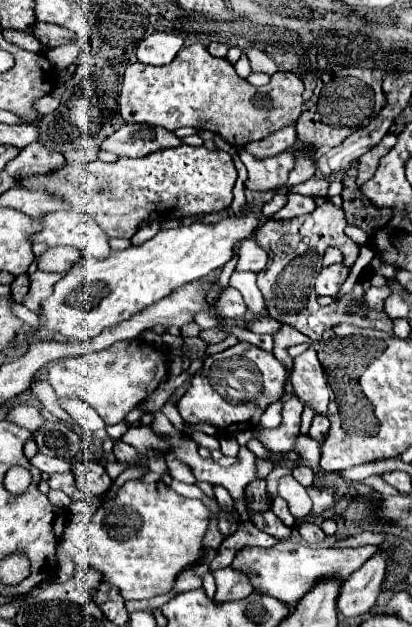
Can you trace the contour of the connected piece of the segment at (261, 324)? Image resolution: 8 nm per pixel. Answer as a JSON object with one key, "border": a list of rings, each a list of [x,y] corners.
{"border":[[[257,318],[257,320],[245,322],[245,328],[255,334],[275,334],[281,328],[281,324],[273,318]]]}

